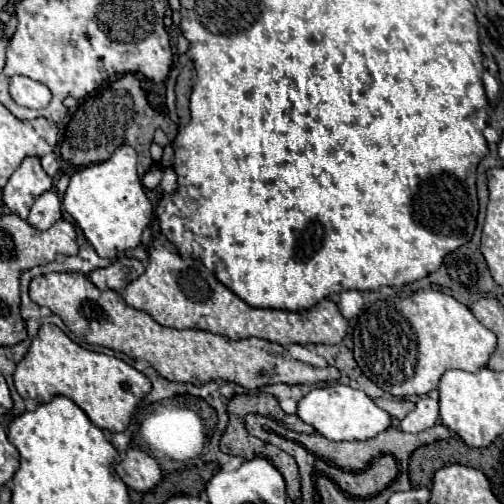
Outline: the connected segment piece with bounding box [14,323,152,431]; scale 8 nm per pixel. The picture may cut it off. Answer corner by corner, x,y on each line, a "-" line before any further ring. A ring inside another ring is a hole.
42,323
24,359
16,365
14,387
22,397
48,403
54,395
72,399
98,429
124,431
136,403
152,389
146,375
118,357
88,351
64,335
56,325

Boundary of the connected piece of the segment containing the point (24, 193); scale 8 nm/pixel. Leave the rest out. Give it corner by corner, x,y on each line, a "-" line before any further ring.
26,157
14,171
6,187
2,189
2,201
6,207
22,219
28,219
34,201
52,189
52,177
42,169
40,157

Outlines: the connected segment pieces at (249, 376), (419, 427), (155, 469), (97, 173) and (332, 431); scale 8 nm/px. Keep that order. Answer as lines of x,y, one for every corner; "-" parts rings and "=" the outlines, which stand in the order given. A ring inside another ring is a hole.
60,271
34,277
30,283
30,299
36,305
48,307
54,315
58,315
78,339
90,345
102,345
112,351
120,351
132,359
144,359
168,381
204,385
214,379
224,379
246,389
258,389
274,383
298,385
338,379
338,371
334,367
318,369
308,363
296,361
282,345
266,339
250,337
232,341
208,331
178,331
162,327
148,313
128,307
116,291
98,289
86,275
=
422,397
416,403
414,411
410,411
400,421
400,429
408,431
408,433
420,433
436,423
438,423
438,401
430,399
430,397
=
130,447
122,455
122,459
114,465
114,469
118,477
134,491
148,491
162,479
162,471
156,459
152,459
142,449
134,447
=
120,145
108,161
76,171
64,193
62,205
100,257
112,259
136,247
152,215
152,205
136,173
136,151
130,145
=
340,383
316,387
310,393
306,393
298,403
296,415
332,441
364,441
386,431
392,423
390,415
384,409
376,407
376,403
364,391

